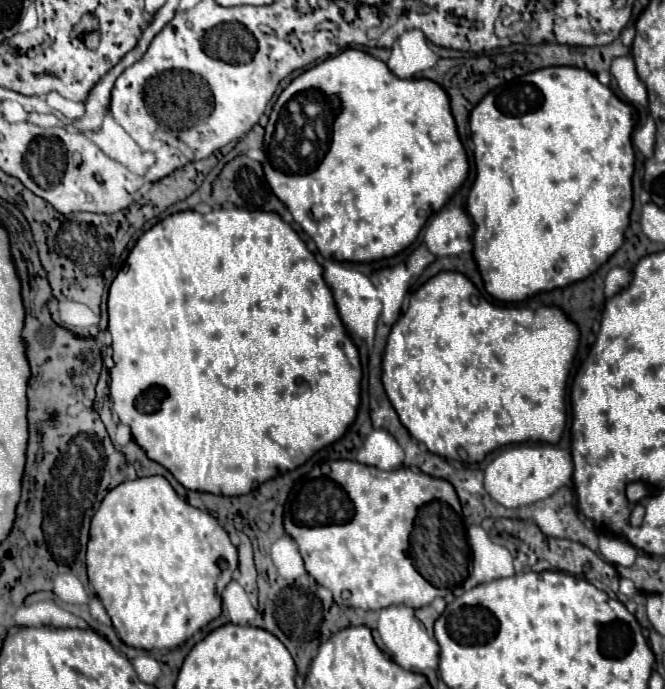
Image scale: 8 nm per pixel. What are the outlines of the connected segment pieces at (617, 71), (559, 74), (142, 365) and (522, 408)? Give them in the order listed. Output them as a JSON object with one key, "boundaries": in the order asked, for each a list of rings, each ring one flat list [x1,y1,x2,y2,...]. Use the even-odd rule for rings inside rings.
{"boundaries":[[[620,56,612,62,612,76,618,82,620,92,624,94,624,98,632,104,642,104,648,106,648,94,646,94,646,86,642,84,642,80,636,74,634,68,634,60,630,56]],[[554,66,554,68,540,68,518,80,512,80,504,86,498,86,494,92,488,92,482,98,482,104,474,108,470,114,470,128,472,128,472,142,474,142,474,162,476,162,476,182,468,196,468,212,474,218,476,232,474,232,474,258,478,262,482,280,486,290,502,300,502,302,520,302,532,294,554,290,568,286,576,280,582,280,596,272,622,244,624,230,630,224,630,210,632,210,632,174,634,174,634,148,632,148,632,132,636,126,636,110,634,106,618,100,618,96,604,84,598,82,594,74,582,68,568,68,568,66]],[[222,208,200,214,194,210,184,210,158,222,136,242,124,270,120,270,114,278,108,294,108,314,108,330,112,334,112,350,116,362,116,366,110,370,112,410,116,410,122,424,132,428,136,444,146,450,148,458,168,468,174,478,188,490,222,496,248,494,262,482,298,468,320,448,340,440,348,426,356,420,362,380,360,352,338,316,332,292,324,282,324,268,316,262,314,254,306,248,302,238,276,212],[166,388,174,388,174,404,162,404,168,398]],[[440,272,432,276,426,284,422,284,410,298,408,310,402,314,402,318,394,324,384,360,382,360,382,382,386,388,386,394,398,412,402,424,408,428,408,432,422,442,432,454,438,454,448,460,460,460,468,464,478,464,486,458,486,454,494,452,496,448,508,446,508,444,522,444,522,442,548,442,548,444,558,444,566,426,566,380,570,366,576,356,576,348,580,342,580,330,578,326,556,306,540,306,536,310,532,308,516,308,516,306,502,306,502,304,492,304,482,294,478,288,460,272]]]}

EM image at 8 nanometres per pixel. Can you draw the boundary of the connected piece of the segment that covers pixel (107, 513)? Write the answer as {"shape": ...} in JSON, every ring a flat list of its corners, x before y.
{"shape":[[164,476,126,480,112,488,90,524,86,550,90,584,112,618,118,636,132,648,160,650,184,644,196,630,222,612,222,590,234,578,238,552,228,532,208,512,180,498]]}

